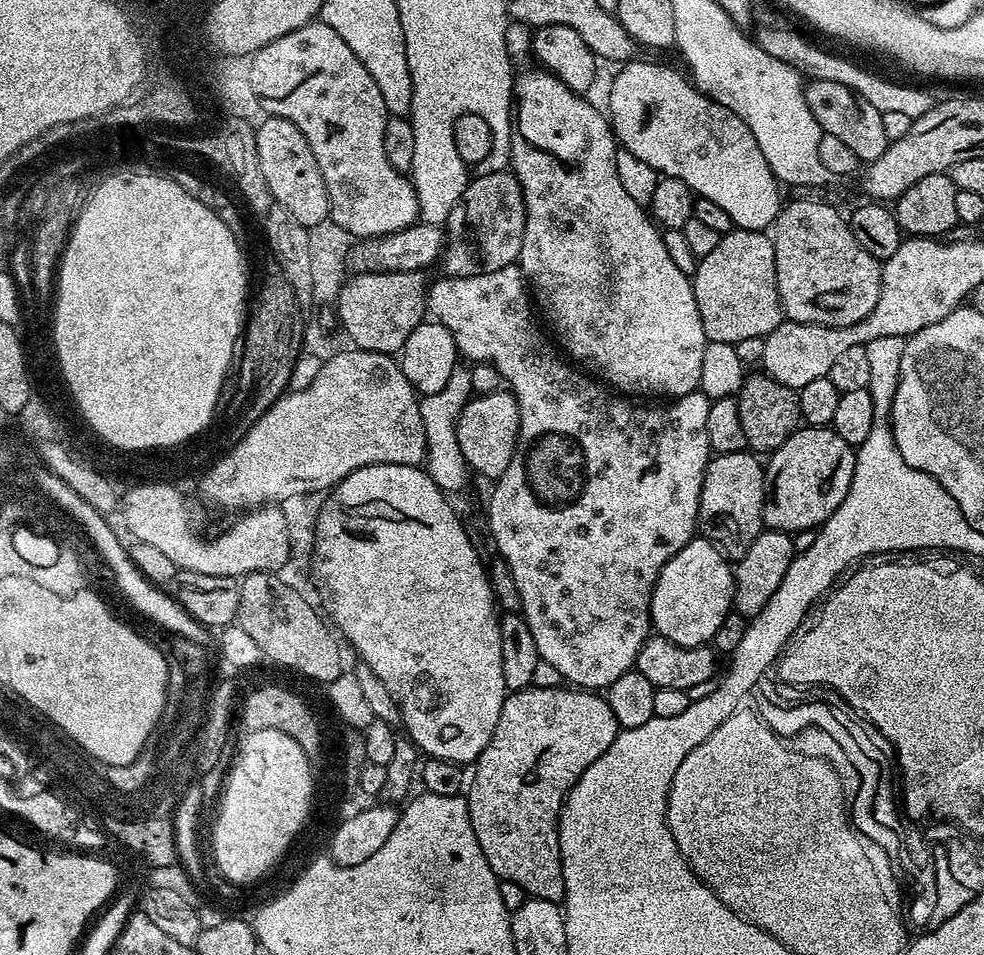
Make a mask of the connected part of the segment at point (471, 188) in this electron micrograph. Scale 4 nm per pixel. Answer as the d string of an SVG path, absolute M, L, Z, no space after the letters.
M511 170L502 172L481 171L480 176L473 175L454 210L446 221L446 243L442 253L442 270L444 276L477 276L490 274L494 270L502 270L506 266L516 264L520 259L522 238L526 230L526 206L522 186Z

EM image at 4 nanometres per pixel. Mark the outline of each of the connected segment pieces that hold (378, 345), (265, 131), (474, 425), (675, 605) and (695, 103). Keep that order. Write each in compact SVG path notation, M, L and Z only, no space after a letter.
M364 271L350 276L343 281L334 303L339 327L344 327L359 351L399 353L426 316L425 273Z
M269 116L256 132L258 146L258 166L262 166L262 178L266 178L266 186L270 186L270 194L277 205L289 212L302 227L312 229L319 223L327 221L328 191L322 178L322 170L314 158L314 150L310 150L310 142L286 118Z
M497 390L490 393L473 395L456 419L458 446L464 455L465 462L473 473L485 476L488 482L499 480L514 458L520 429L520 411L518 402L511 391Z
M693 538L686 546L682 546L682 550L678 550L678 554L674 554L674 558L666 562L666 566L662 566L656 584L652 587L650 614L655 635L670 642L678 642L678 646L699 648L707 645L714 638L718 626L722 626L722 618L733 611L732 595L735 585L734 568L728 557L719 552L709 540Z
M637 58L623 65L617 72L620 73L613 78L612 89L608 92L606 112L623 151L634 154L634 158L642 158L642 162L646 162L646 166L653 168L661 177L673 176L684 180L697 197L718 202L718 206L730 214L737 228L764 232L775 225L782 207L782 184L770 170L766 154L758 150L758 142L754 142L750 126L746 126L738 114L704 95L683 71L675 72L664 64L651 64L648 60Z

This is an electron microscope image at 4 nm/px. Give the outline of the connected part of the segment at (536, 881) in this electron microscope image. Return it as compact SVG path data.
M529 686L520 691L509 691L504 697L502 714L498 718L498 726L494 726L494 734L482 750L474 765L474 771L471 773L470 783L466 788L466 799L468 809L470 810L470 826L474 826L474 835L478 837L478 846L482 846L482 854L486 854L486 862L490 862L490 870L500 880L509 880L518 882L522 890L529 897L546 899L548 902L560 904L564 899L564 879L562 878L562 862L560 861L560 812L564 808L564 799L568 796L568 791L582 778L586 766L590 762L598 762L606 750L614 742L616 733L621 731L619 722L614 718L614 710L610 710L607 699L603 695L597 694L592 690L581 690L575 686L561 686L559 688L537 688Z

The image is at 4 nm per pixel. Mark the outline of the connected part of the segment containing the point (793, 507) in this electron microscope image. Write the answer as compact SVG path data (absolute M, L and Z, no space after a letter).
M801 426L767 457L764 470L764 526L773 532L795 534L815 530L842 506L854 478L856 448L846 443L831 426Z

